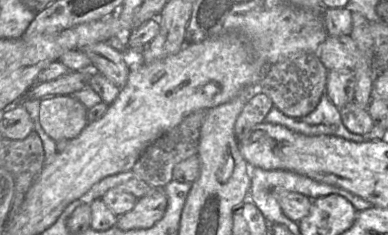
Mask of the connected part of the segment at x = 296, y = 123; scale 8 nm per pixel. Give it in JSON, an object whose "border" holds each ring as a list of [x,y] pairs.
{"border":[[[324,91],[317,107],[310,114],[292,118],[273,106],[263,122],[282,125],[306,136],[332,135],[354,142],[364,142],[366,137],[350,132],[343,124],[339,109]]]}

